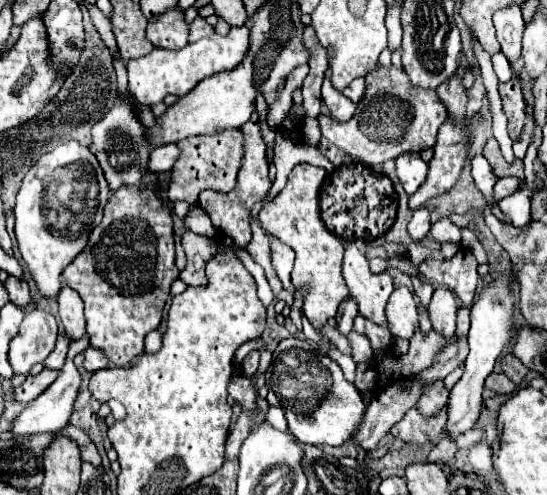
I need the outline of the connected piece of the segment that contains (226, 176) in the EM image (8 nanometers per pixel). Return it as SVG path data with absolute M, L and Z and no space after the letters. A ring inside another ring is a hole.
M221 129L215 135L197 135L183 141L177 141L181 151L175 167L173 167L173 181L167 189L169 201L187 201L189 205L197 203L201 191L211 189L219 193L229 193L237 185L237 171L241 163L241 147L243 147L243 133L239 129Z

